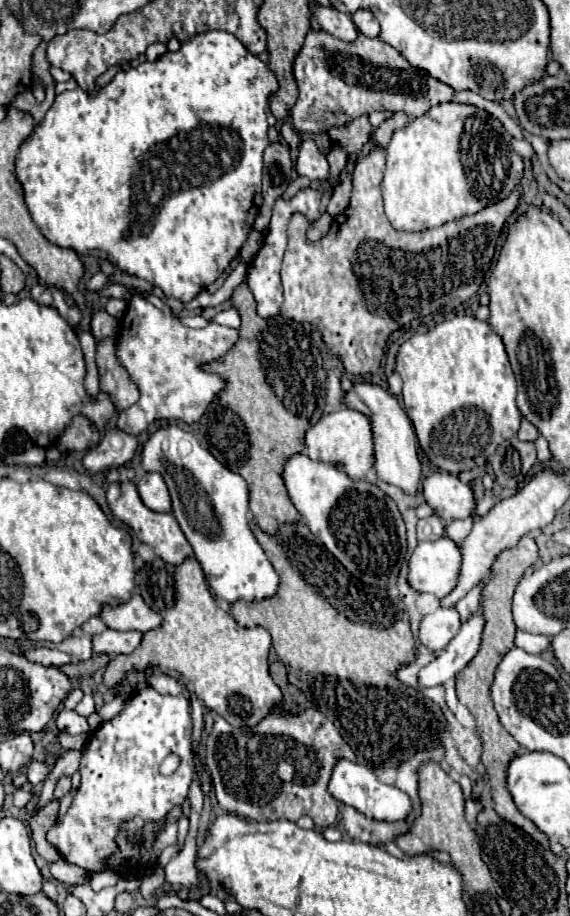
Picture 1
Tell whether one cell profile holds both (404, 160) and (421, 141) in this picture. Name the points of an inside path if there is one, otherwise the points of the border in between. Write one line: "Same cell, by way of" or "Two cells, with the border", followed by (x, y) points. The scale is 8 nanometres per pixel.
Same cell, by way of (417, 150)

